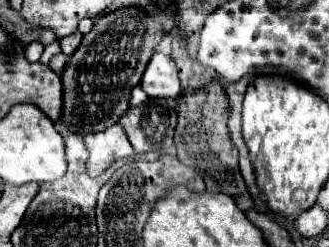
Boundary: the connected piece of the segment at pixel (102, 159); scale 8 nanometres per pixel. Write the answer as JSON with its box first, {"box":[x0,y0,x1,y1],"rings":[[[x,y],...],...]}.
{"box":[85,123,135,175],"rings":[[[119,123],[105,129],[103,133],[87,135],[85,143],[89,149],[89,161],[87,161],[89,175],[101,175],[117,159],[127,159],[127,157],[135,155],[133,147],[131,147],[123,127],[119,127]]]}

